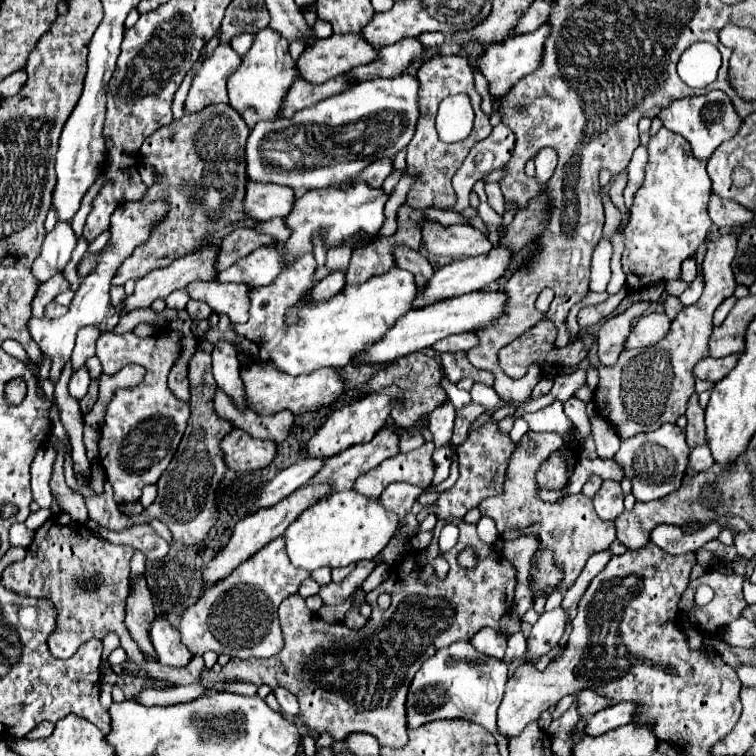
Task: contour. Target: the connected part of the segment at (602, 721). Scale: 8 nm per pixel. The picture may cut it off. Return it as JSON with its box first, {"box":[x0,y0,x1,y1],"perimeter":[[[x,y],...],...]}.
{"box":[585,704,635,736],"perimeter":[[[615,704],[611,708],[605,708],[605,710],[587,718],[585,734],[601,736],[613,728],[629,724],[633,720],[633,714],[635,714],[635,704]]]}

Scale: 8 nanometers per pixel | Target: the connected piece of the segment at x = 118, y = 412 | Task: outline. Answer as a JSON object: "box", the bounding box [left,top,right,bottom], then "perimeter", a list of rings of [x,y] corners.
{"box":[97,332,189,502],"perimeter":[[[103,332],[97,340],[97,356],[103,364],[103,374],[115,374],[119,372],[125,364],[139,364],[145,368],[145,376],[143,380],[135,386],[135,388],[119,388],[113,398],[109,400],[107,408],[105,408],[105,422],[99,428],[99,460],[101,466],[105,468],[107,480],[113,486],[113,494],[115,494],[115,502],[137,502],[141,498],[141,490],[145,484],[155,484],[159,480],[159,476],[165,472],[165,468],[169,466],[179,440],[185,432],[187,420],[189,420],[189,404],[177,400],[173,396],[173,392],[167,388],[167,372],[171,370],[173,362],[179,356],[179,340],[175,336],[175,332],[167,332],[163,336],[147,336],[147,338],[139,338],[133,332],[127,334],[113,334],[113,332]]]}

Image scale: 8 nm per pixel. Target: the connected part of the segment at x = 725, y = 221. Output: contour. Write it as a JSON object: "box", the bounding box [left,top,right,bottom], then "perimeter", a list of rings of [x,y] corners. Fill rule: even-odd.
{"box":[707,194,755,230],"perimeter":[[[711,194],[707,210],[709,210],[709,218],[713,220],[713,224],[719,226],[719,228],[727,228],[727,230],[741,228],[741,226],[749,224],[753,220],[753,216],[755,216],[753,210],[743,208],[735,200],[719,198],[717,194]]]}

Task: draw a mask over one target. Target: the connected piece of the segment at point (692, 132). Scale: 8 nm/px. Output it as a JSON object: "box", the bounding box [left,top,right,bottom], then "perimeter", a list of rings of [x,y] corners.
{"box":[657,90,739,160],"perimeter":[[[713,90],[713,92],[707,92],[703,96],[689,96],[689,98],[681,98],[681,100],[675,100],[671,102],[667,108],[663,108],[657,118],[663,122],[665,128],[669,128],[671,132],[677,132],[681,134],[689,146],[691,146],[691,152],[697,160],[709,160],[711,154],[715,152],[715,148],[723,142],[723,140],[729,140],[731,134],[735,134],[739,130],[739,116],[737,112],[733,110],[733,104],[729,102],[729,98],[725,98],[723,92],[719,90]]]}

